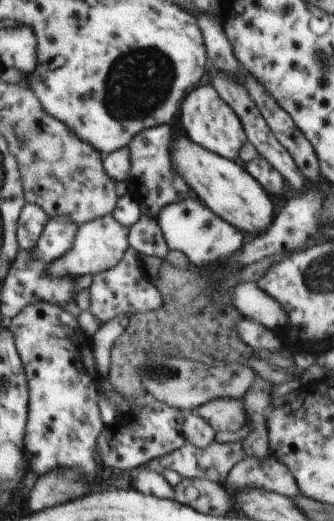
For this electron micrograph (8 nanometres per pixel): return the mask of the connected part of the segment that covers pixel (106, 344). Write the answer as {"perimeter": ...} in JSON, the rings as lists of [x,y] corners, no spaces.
{"perimeter":[[[126,315],[114,317],[114,319],[102,323],[100,329],[92,336],[92,358],[97,359],[97,370],[99,371],[100,379],[107,378],[108,373],[110,373],[110,359],[112,359],[114,343],[126,331],[128,321],[129,316]]]}

